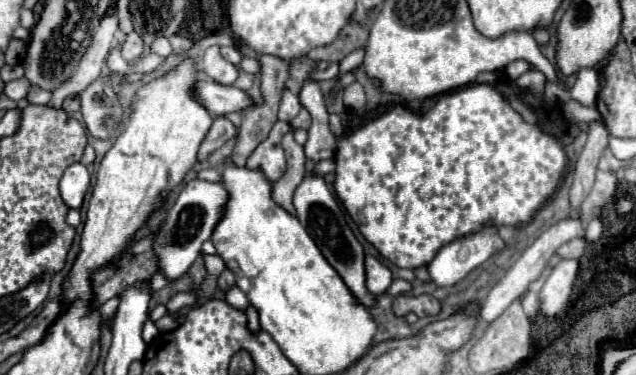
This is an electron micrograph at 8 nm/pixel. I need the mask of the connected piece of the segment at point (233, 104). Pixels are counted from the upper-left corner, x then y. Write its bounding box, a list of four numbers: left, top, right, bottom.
[195,79,251,115]

